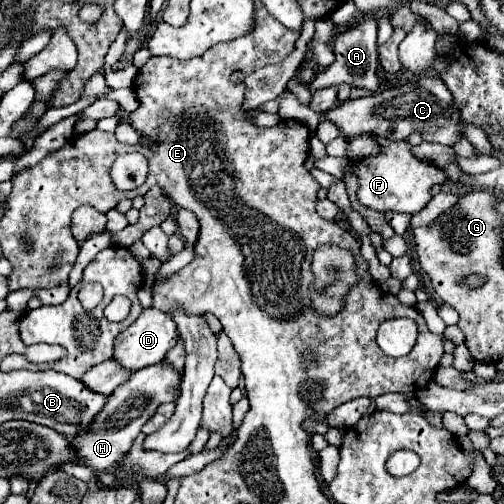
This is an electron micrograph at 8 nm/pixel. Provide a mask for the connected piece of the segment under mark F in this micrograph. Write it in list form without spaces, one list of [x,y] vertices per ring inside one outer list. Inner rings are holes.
[[[374,137],[382,151],[376,157],[366,157],[352,165],[352,173],[358,177],[358,201],[374,211],[396,211],[396,213],[408,213],[414,215],[420,209],[428,205],[432,199],[432,185],[444,183],[448,177],[446,173],[430,163],[420,161],[410,151],[410,145],[406,141],[390,141],[384,137]]]

